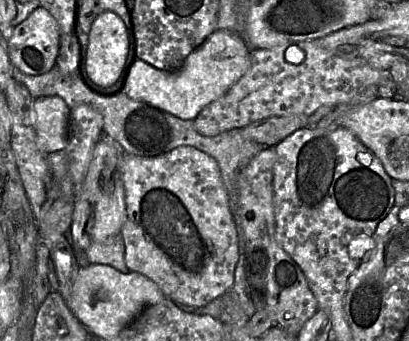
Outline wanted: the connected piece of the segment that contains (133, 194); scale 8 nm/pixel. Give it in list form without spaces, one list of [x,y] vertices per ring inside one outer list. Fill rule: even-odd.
[[[179,146],[156,157],[140,157],[121,151],[120,169],[126,202],[126,220],[121,228],[120,236],[124,244],[124,260],[128,269],[152,280],[166,298],[174,303],[202,307],[229,292],[234,284],[234,271],[239,259],[238,233],[230,209],[230,199],[222,182],[217,162],[211,156],[192,146]]]

